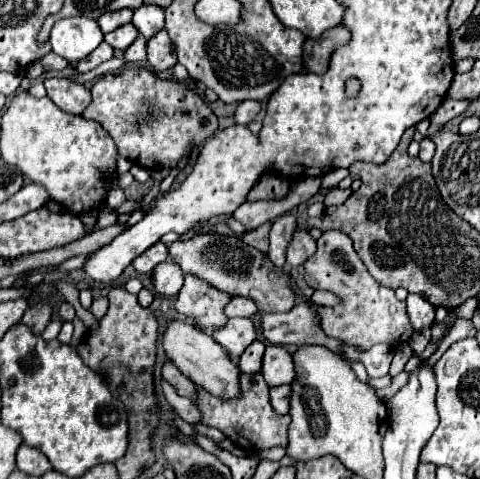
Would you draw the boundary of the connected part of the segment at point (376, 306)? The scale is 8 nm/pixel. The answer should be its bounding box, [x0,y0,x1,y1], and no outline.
[303,230,413,348]

